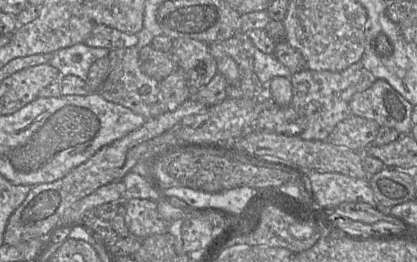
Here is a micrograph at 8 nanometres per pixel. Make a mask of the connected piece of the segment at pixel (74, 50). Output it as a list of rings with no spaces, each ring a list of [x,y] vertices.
[[[79,43],[52,53],[48,62],[58,69],[61,76],[75,75],[87,82],[89,69],[98,59],[108,56],[110,50],[106,48],[90,47]]]

